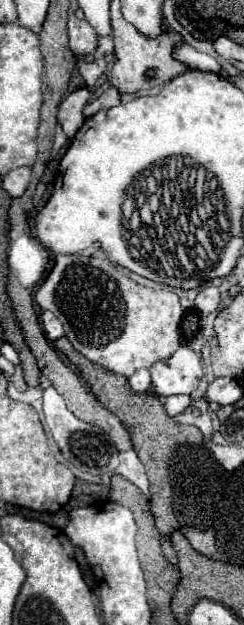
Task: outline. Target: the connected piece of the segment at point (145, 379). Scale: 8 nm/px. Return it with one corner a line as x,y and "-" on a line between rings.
137,370
133,376
129,376
127,378
129,380
129,384
131,384
131,388
133,388
133,392
145,392
147,388
149,388
149,370

